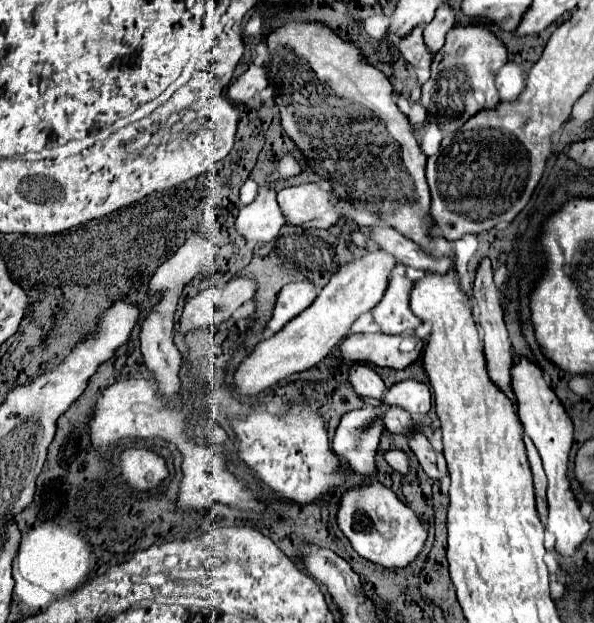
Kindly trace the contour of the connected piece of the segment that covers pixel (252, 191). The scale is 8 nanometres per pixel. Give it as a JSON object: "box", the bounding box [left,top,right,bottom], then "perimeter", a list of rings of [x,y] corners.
{"box":[241,178,259,204],"perimeter":[[[251,178],[241,186],[241,204],[249,204],[249,202],[253,202],[253,198],[257,196],[257,190],[259,190],[259,186],[257,186],[257,182],[253,182]]]}

